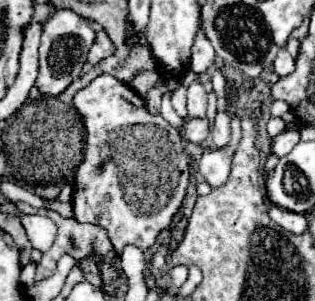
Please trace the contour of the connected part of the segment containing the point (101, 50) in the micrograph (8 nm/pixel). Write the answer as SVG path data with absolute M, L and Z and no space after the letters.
M101 30L101 32L97 32L97 38L95 38L95 44L91 46L91 50L89 50L89 56L87 56L87 62L91 64L91 66L95 66L95 64L99 64L103 58L107 58L107 56L111 56L115 52L115 46L113 46L113 42L109 42L109 36Z

